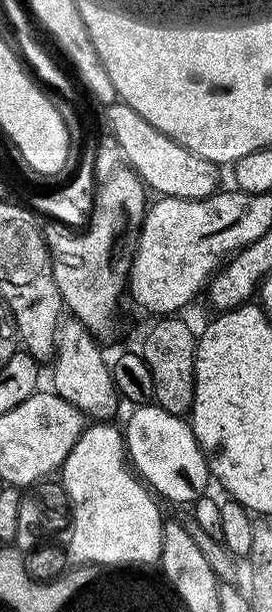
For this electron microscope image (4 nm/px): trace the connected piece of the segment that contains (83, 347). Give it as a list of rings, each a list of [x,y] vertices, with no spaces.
[[[70,316],[59,323],[56,331],[56,349],[52,374],[53,393],[70,403],[93,421],[113,421],[117,414],[120,395],[115,388],[109,361],[98,348],[95,335],[77,318]]]

